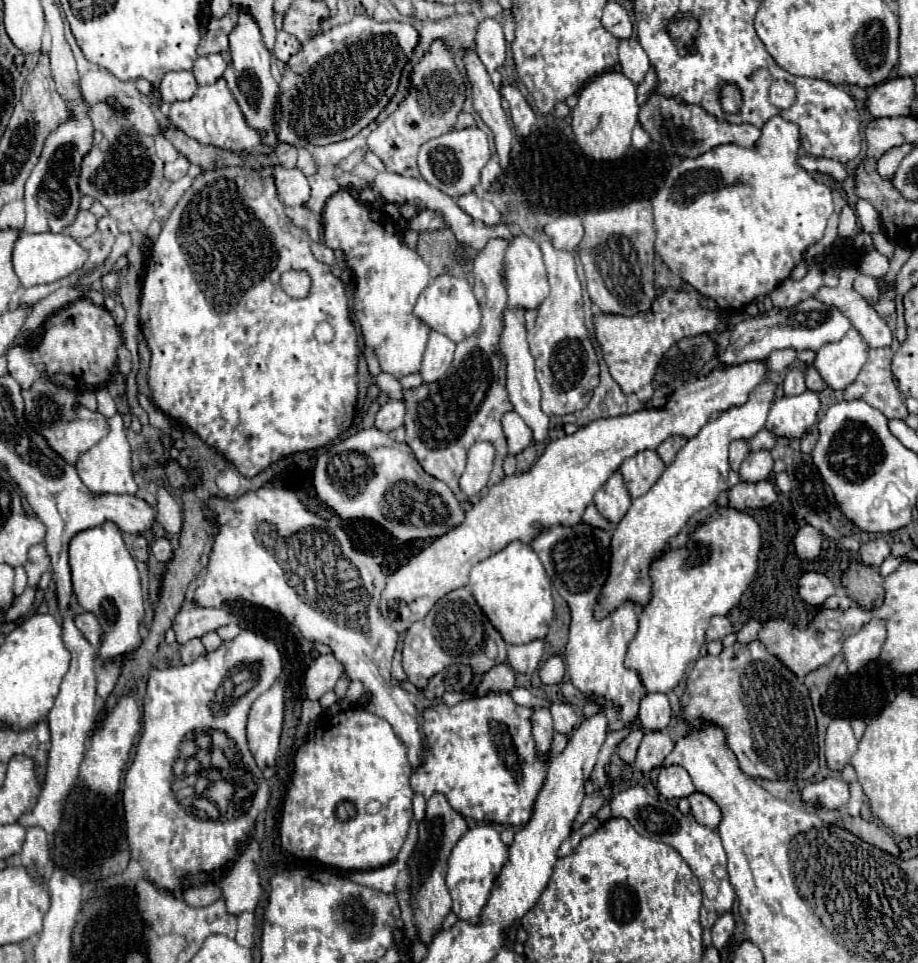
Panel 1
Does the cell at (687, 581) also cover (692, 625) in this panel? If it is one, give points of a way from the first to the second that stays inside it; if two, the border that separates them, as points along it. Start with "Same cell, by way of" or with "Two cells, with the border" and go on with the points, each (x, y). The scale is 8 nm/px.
Same cell, by way of (680, 603)

